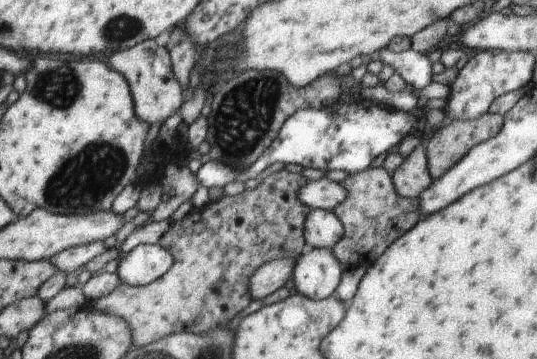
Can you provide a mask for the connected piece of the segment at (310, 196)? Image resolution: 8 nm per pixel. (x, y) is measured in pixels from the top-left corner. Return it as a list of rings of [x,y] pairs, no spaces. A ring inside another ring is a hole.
[[[323,177],[308,181],[298,193],[298,198],[311,209],[333,211],[346,198],[346,190],[339,183]]]

